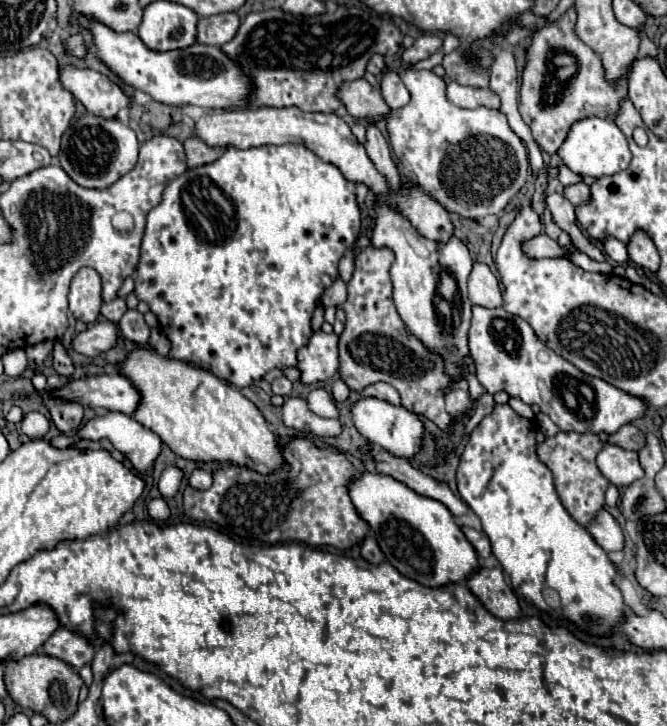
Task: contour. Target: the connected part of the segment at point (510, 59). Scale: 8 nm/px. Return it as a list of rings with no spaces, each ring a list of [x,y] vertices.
[[[502,48],[496,52],[494,64],[490,66],[490,90],[500,98],[500,110],[506,114],[510,128],[528,146],[530,164],[532,164],[534,176],[538,176],[540,170],[544,168],[542,152],[534,142],[528,124],[520,118],[520,112],[518,112],[518,71],[516,59],[511,50]]]

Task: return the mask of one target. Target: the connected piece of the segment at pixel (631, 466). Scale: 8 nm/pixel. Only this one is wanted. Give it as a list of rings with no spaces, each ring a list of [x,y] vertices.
[[[604,444],[596,458],[598,470],[614,486],[628,486],[642,476],[636,452],[626,452],[614,444]]]

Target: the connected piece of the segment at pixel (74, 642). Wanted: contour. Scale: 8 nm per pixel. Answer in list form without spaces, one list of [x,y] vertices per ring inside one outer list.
[[[62,626],[60,630],[56,630],[48,638],[48,642],[42,646],[42,652],[68,662],[74,670],[80,670],[82,666],[92,664],[96,648],[94,648],[92,642],[88,646],[88,638],[86,636],[82,636],[78,632],[72,632],[70,628]]]

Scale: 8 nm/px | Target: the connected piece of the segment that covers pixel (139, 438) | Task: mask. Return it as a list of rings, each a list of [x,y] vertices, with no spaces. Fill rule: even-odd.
[[[108,412],[108,414],[104,414],[104,416],[98,416],[98,418],[90,420],[90,422],[78,432],[78,436],[60,434],[60,436],[54,436],[54,438],[50,440],[50,444],[52,444],[54,448],[68,448],[74,440],[80,440],[80,438],[88,438],[88,440],[106,438],[106,440],[110,440],[110,442],[114,444],[114,448],[116,448],[118,452],[122,452],[122,454],[132,462],[132,468],[134,468],[138,474],[142,474],[142,476],[144,476],[148,470],[152,470],[152,466],[154,466],[154,462],[156,462],[156,458],[158,458],[158,454],[160,454],[160,450],[162,450],[162,442],[160,442],[160,438],[158,438],[152,430],[148,430],[146,426],[142,426],[140,422],[136,422],[132,416],[122,414],[122,412]]]

